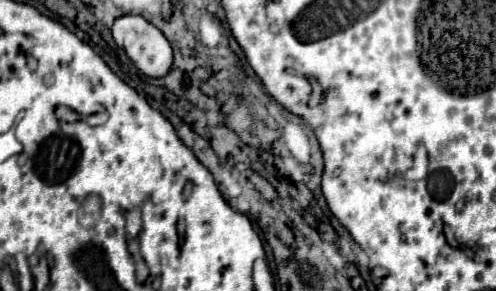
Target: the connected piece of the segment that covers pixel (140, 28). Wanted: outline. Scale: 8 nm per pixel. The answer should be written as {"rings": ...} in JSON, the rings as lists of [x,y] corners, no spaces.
{"rings":[[[120,16],[112,26],[114,42],[148,78],[162,78],[172,68],[172,46],[166,36],[142,16]]]}

